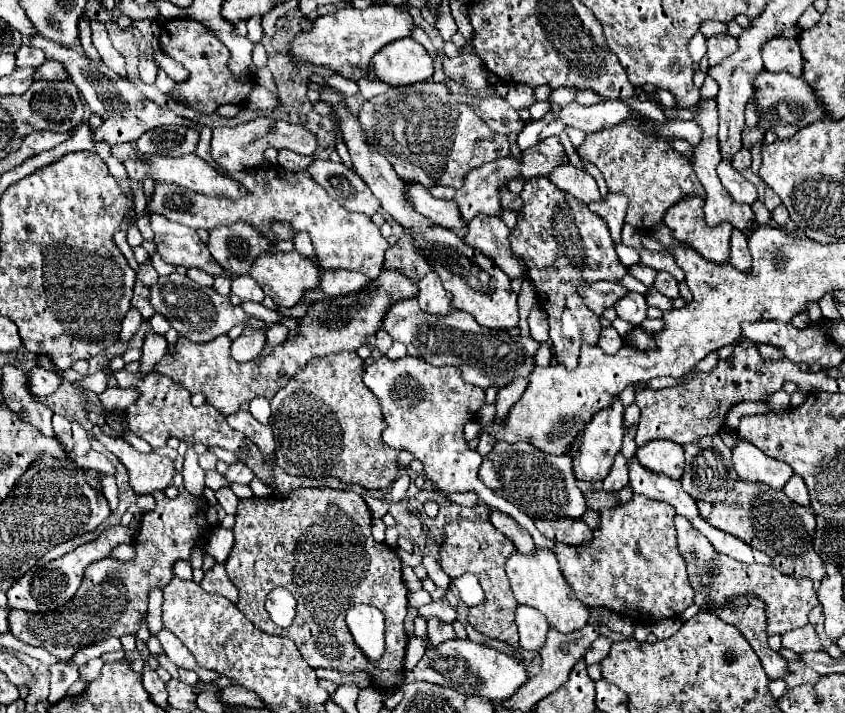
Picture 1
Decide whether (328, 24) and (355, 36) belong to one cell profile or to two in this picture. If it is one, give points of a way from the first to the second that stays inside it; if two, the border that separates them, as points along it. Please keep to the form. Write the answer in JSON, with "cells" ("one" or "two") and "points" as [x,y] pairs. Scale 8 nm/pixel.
{"cells":"one","points":[[344,28]]}

